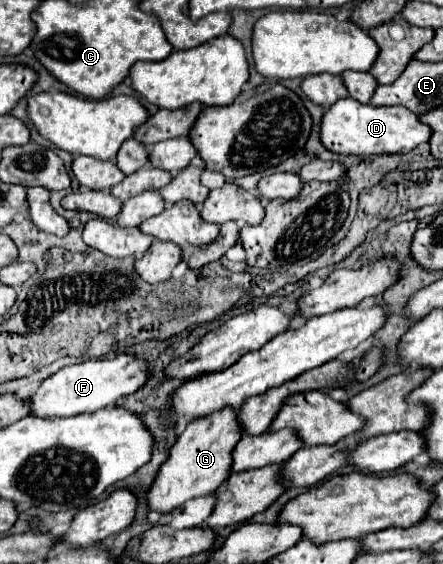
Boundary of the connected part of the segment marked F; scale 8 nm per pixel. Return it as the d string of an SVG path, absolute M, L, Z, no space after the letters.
M117 354L107 360L85 360L81 364L65 366L51 378L47 378L33 398L27 400L33 416L75 416L83 412L95 412L99 408L115 404L121 396L129 396L145 386L149 380L149 362L135 354Z

